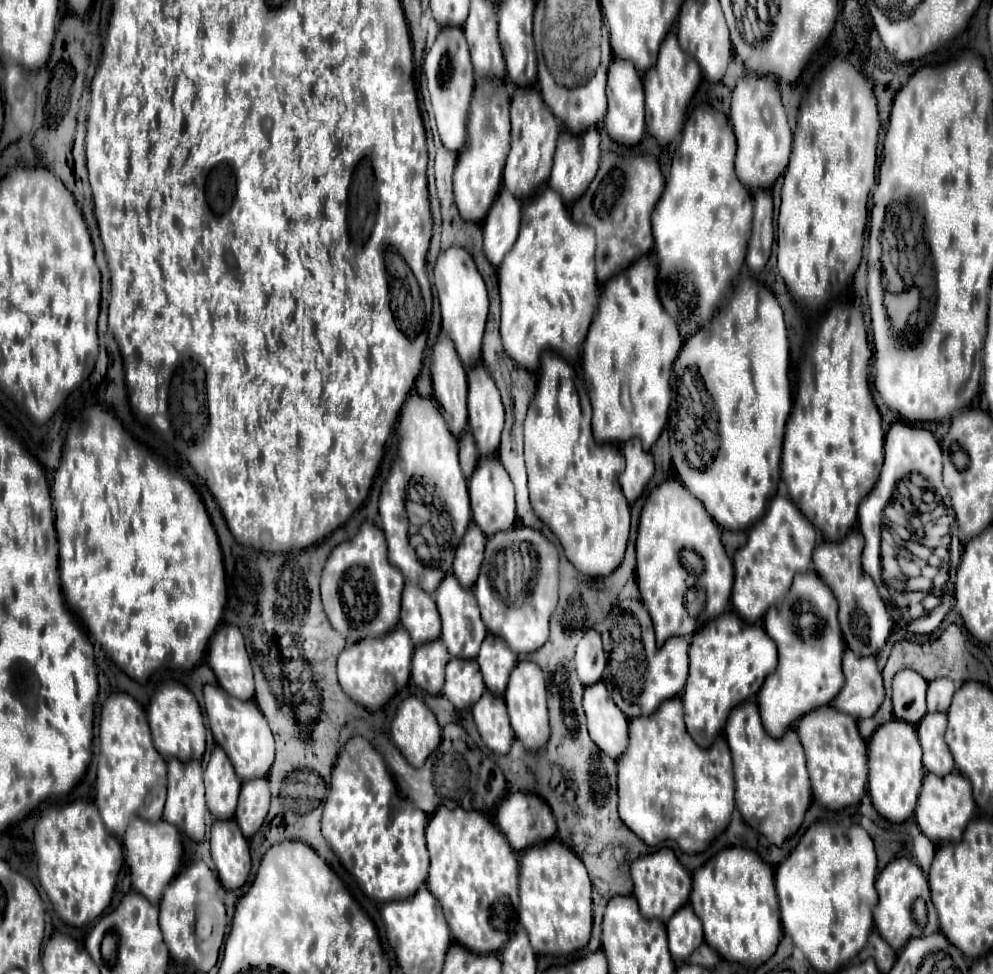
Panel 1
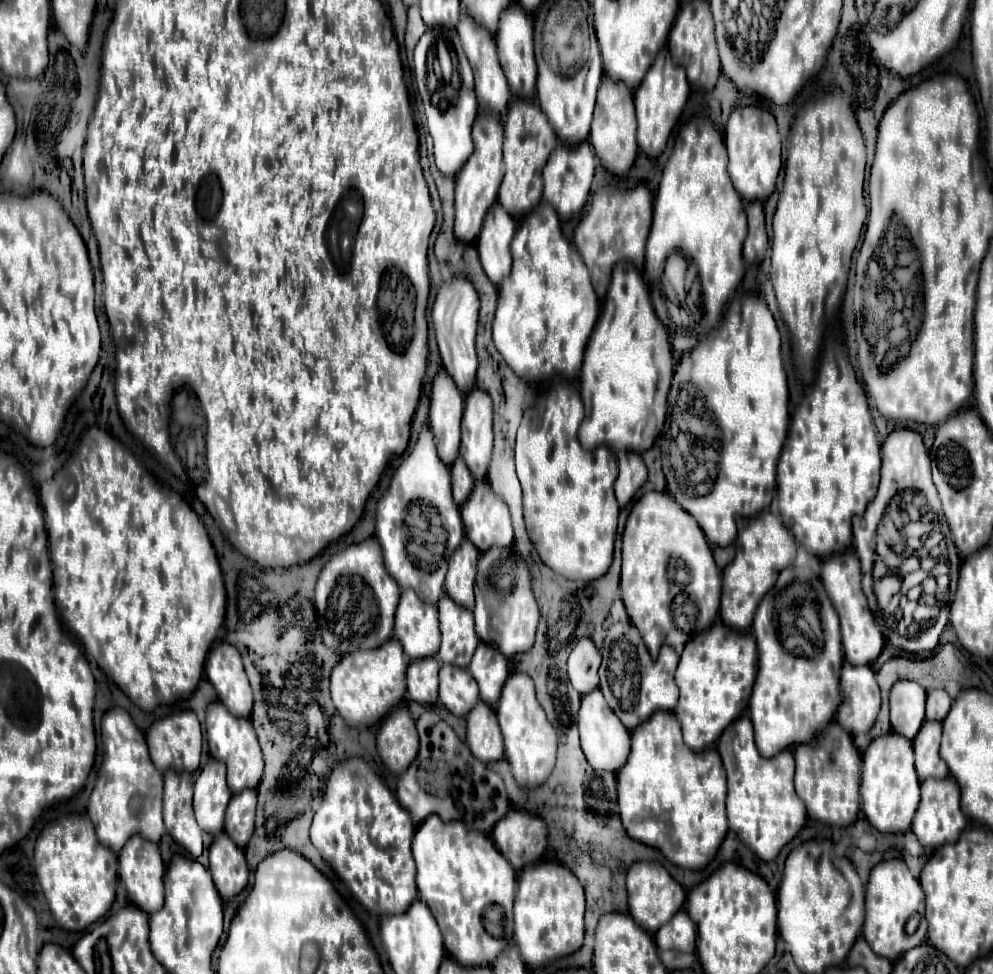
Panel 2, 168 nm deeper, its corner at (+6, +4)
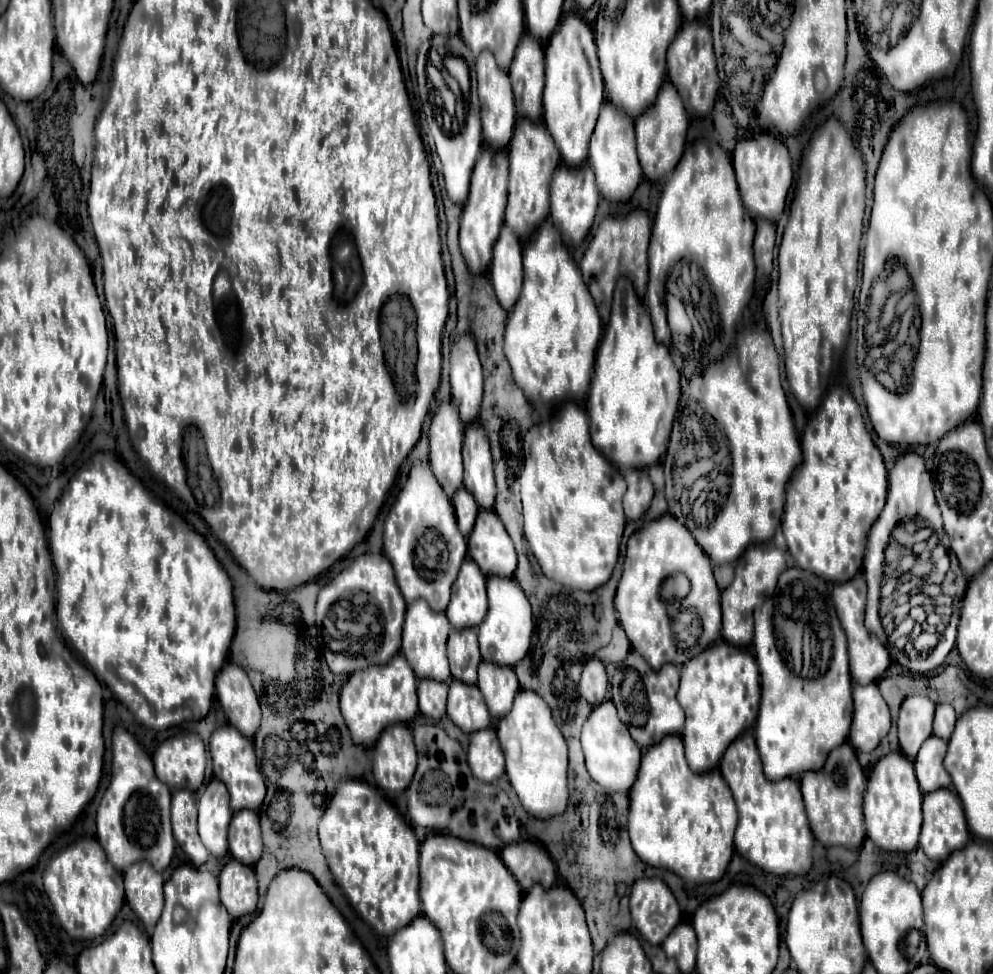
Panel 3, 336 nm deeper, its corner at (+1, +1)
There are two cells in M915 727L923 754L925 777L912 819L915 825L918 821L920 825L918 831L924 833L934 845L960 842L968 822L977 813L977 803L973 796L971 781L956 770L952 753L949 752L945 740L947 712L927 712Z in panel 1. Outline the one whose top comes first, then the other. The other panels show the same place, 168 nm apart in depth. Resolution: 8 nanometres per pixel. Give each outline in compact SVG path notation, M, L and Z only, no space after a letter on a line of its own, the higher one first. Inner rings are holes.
M927 712L915 727L925 772L945 777L955 770L955 762L945 740L947 712Z
M952 770L945 777L937 777L934 773L925 772L921 791L912 819L920 825L919 832L930 839L934 845L944 842L960 842L967 829L968 822L977 813L977 803L973 796L971 781L959 771Z

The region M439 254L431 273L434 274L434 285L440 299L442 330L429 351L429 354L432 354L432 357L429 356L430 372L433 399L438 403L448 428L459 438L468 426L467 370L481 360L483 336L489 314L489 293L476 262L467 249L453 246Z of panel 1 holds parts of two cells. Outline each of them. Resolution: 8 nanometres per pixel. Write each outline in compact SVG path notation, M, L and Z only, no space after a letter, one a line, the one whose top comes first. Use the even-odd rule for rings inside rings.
M453 246L439 254L431 273L434 274L434 285L440 299L441 327L449 340L453 341L461 364L469 369L481 360L483 336L489 314L489 293L476 262L467 249Z
M441 330L436 338L436 342L432 345L429 354L431 361L432 372L432 389L433 389L433 399L438 403L441 415L445 419L445 422L452 431L456 438L463 433L464 428L468 426L468 410L467 410L467 368L461 364L461 359L457 356L456 348L453 346L453 341L449 340L449 336L445 334L445 331Z

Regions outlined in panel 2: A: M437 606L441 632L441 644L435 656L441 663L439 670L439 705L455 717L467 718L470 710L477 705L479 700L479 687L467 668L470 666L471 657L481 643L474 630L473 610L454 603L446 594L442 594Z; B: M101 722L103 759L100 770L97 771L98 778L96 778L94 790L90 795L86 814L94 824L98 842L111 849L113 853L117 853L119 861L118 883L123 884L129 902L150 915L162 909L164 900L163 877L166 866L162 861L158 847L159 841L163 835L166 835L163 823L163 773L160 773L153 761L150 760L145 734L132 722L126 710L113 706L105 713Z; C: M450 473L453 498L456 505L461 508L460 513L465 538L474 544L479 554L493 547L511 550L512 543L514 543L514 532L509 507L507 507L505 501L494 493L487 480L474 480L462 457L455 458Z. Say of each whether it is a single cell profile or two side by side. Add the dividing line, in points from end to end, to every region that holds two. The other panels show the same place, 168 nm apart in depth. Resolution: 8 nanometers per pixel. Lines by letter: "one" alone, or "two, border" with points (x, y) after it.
A: two, border (441, 664), (454, 664), (461, 668), (467, 668)
B: two, border (157, 844), (135, 833), (122, 846), (118, 854)
C: two, border (475, 481), (470, 494), (461, 504), (461, 508)

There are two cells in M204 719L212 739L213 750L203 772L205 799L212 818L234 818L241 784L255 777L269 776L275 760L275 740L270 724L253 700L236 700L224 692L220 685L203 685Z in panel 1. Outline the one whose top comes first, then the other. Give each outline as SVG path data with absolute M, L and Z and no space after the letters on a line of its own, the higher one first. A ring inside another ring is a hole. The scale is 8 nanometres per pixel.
M206 683L203 685L204 719L209 735L214 744L220 745L228 754L236 776L239 780L252 780L255 777L269 776L269 771L275 760L275 740L270 730L270 724L260 708L253 700L236 700L231 694L224 692L220 685Z
M214 744L210 760L203 772L205 799L212 818L234 818L243 781L236 776L228 754Z

